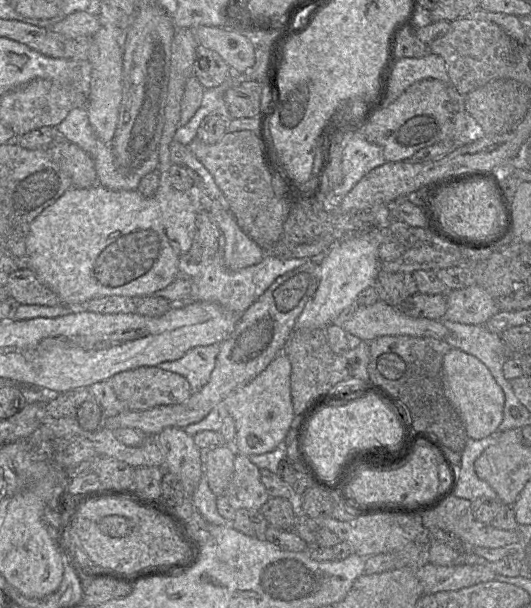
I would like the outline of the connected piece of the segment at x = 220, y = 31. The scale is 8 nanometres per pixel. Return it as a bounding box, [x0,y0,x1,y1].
[191,26,255,73]

